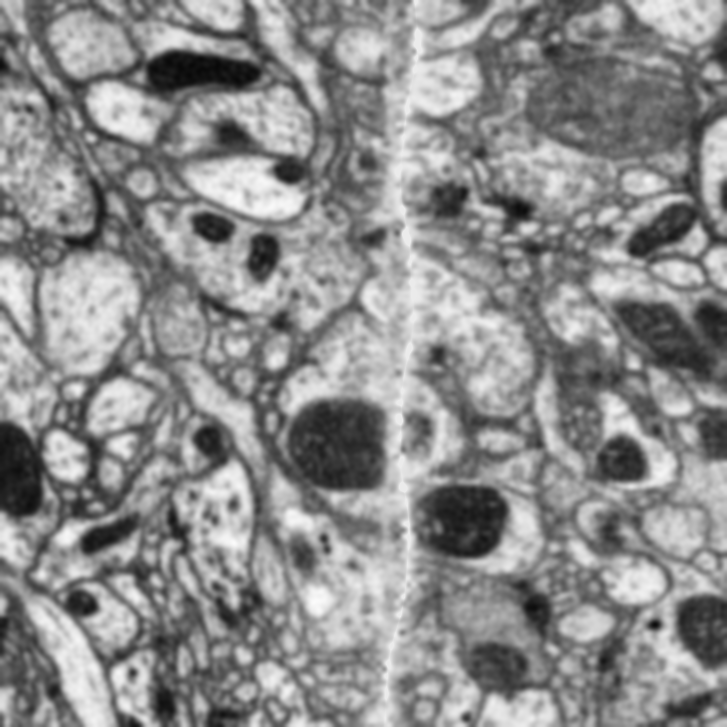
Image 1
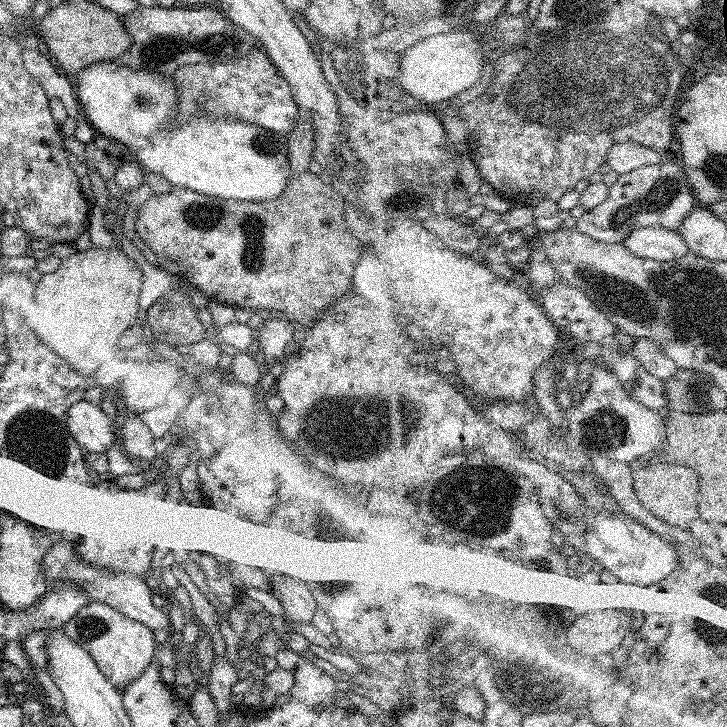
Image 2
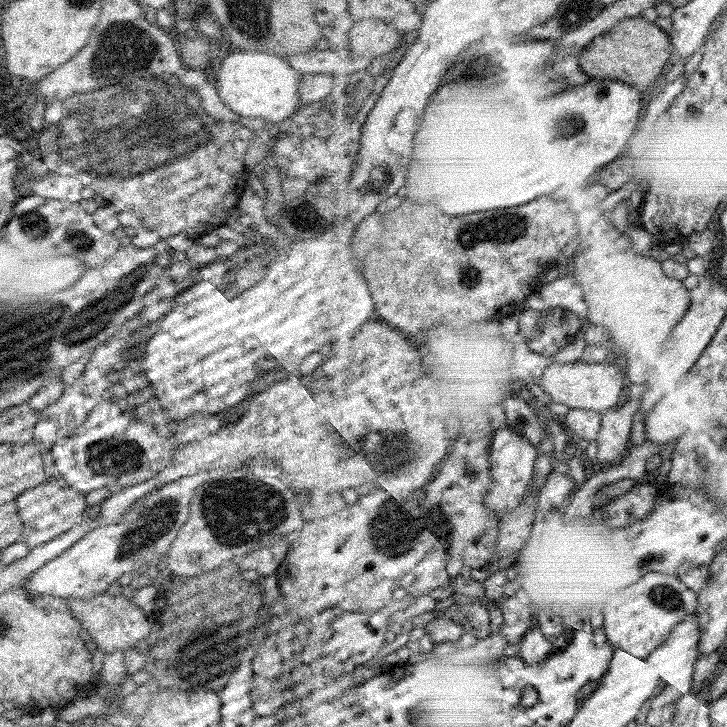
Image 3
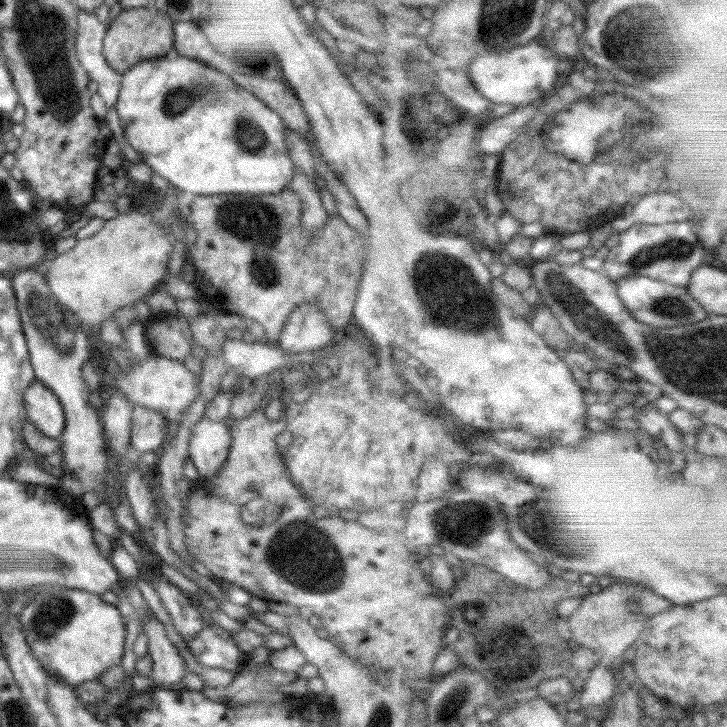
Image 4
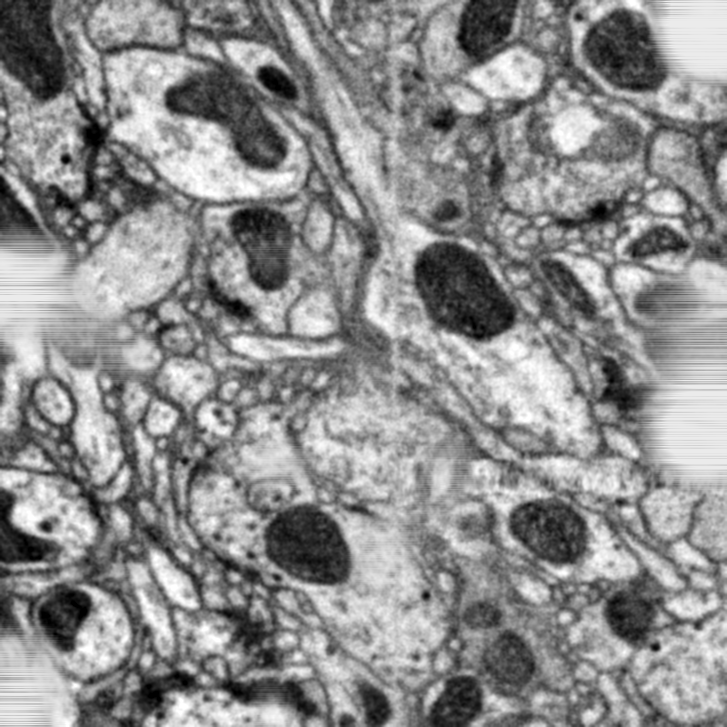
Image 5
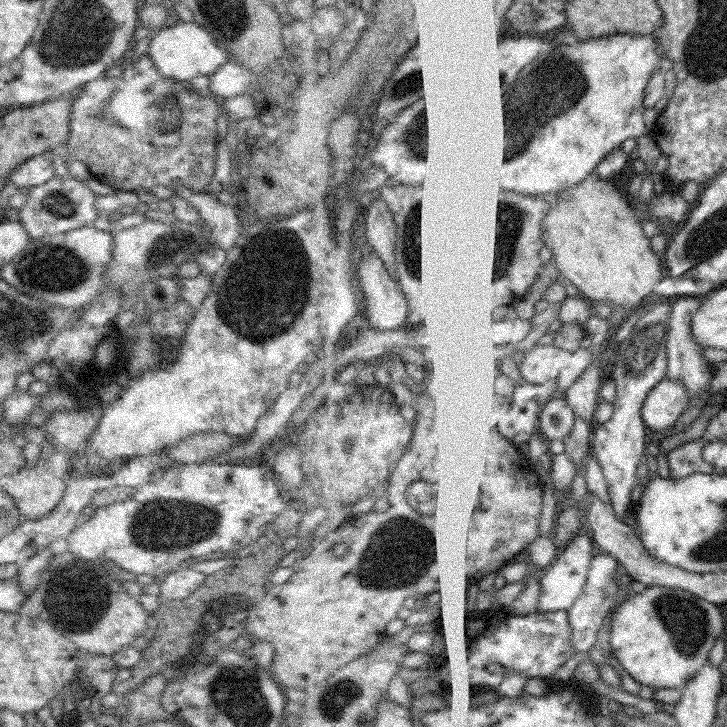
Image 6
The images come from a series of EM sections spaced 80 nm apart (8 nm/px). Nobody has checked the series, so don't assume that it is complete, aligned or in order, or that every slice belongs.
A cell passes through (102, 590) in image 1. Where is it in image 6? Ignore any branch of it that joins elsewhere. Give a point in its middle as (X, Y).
(663, 638)

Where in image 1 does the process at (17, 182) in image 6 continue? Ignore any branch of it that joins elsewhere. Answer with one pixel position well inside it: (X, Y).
(640, 182)

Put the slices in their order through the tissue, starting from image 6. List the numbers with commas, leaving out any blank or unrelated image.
6, 5, 4, 3, 2, 1

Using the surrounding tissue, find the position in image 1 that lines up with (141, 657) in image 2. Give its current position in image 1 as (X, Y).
(130, 642)

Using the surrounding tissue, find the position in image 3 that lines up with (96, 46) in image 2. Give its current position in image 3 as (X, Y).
(621, 70)

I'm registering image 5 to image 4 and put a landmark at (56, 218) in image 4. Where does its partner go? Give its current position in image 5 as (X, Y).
(61, 221)

